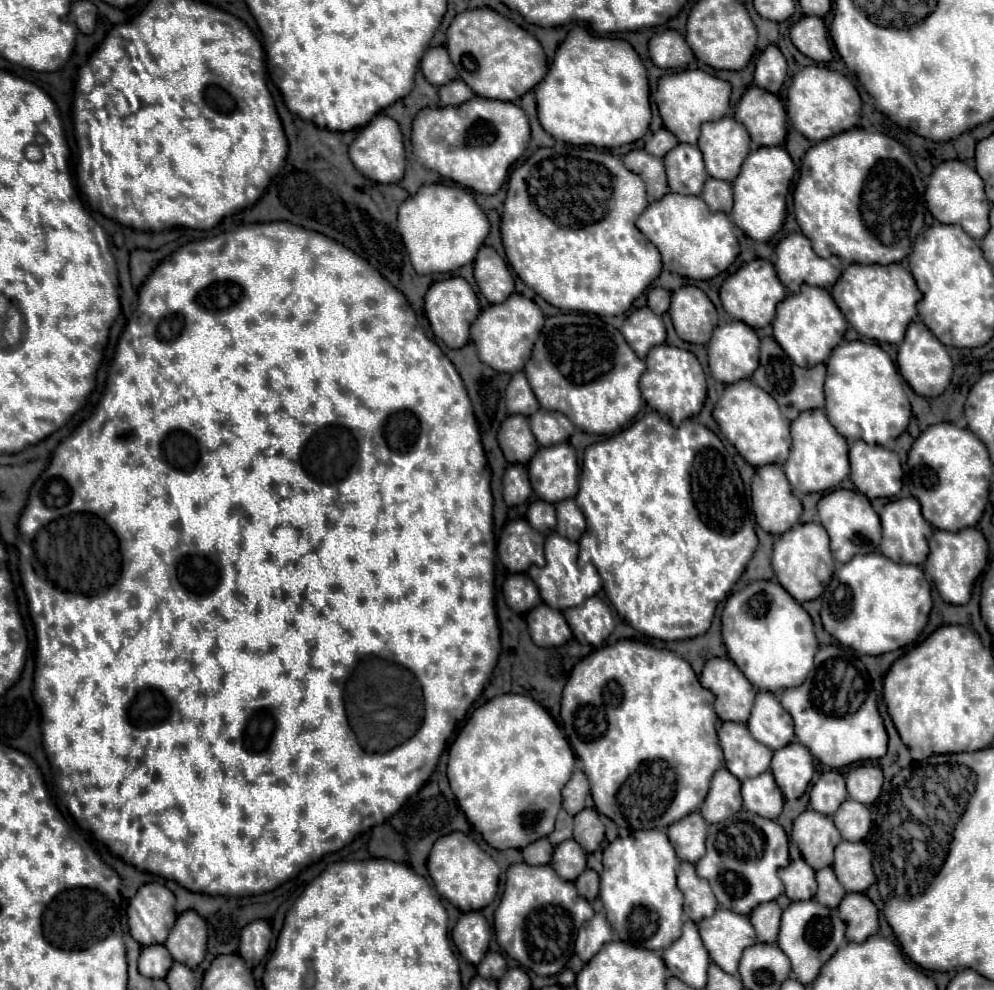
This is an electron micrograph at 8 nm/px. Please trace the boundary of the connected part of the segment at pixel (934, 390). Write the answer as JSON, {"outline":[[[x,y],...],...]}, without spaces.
{"outline":[[[913,321],[907,327],[907,335],[903,343],[899,345],[899,355],[897,355],[897,365],[903,375],[903,379],[911,385],[911,389],[921,395],[921,397],[939,397],[947,385],[951,383],[953,375],[953,361],[947,353],[947,347],[925,327],[921,321]]]}

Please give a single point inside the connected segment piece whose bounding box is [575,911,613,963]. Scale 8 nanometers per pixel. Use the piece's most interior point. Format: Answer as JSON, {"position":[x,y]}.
{"position":[594,934]}

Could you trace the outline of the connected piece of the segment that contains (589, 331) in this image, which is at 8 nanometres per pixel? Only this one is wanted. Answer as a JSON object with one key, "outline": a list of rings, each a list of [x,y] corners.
{"outline":[[[565,313],[545,321],[525,375],[543,409],[563,411],[585,433],[611,435],[639,413],[639,377],[645,369],[647,365],[627,347],[621,331],[591,313]]]}

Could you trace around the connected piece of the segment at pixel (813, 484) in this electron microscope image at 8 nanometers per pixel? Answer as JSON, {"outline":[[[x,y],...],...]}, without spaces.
{"outline":[[[823,409],[803,411],[795,421],[791,421],[791,455],[785,461],[785,475],[795,493],[819,493],[837,487],[849,475],[849,455],[847,441],[831,427]]]}

